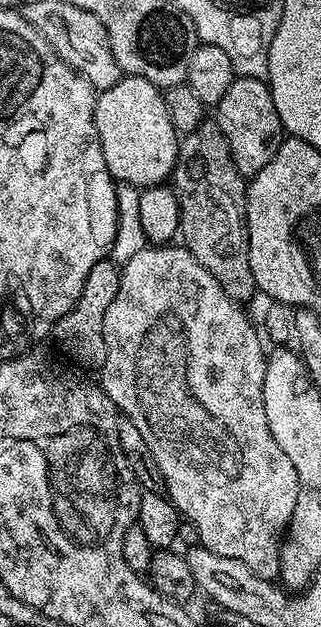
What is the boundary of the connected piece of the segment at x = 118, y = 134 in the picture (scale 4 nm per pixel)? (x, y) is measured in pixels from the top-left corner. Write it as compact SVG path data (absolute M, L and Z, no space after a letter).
M120 75L117 83L98 93L95 125L112 180L134 184L142 190L164 183L174 173L181 136L173 126L173 118L169 118L163 92L153 82L140 76Z

